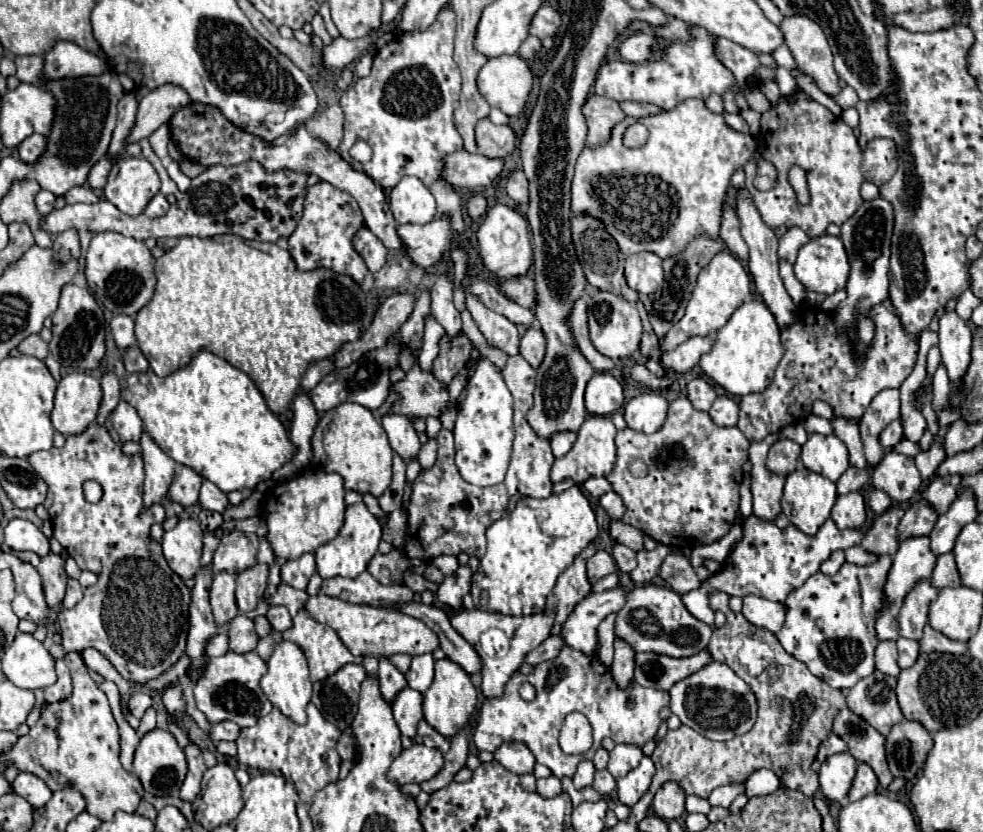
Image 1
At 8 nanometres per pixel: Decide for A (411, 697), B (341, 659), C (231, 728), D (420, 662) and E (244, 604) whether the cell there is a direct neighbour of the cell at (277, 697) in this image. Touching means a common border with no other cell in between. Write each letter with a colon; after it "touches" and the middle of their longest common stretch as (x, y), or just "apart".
A: apart
B: touches (303, 654)
C: apart
D: apart
E: apart

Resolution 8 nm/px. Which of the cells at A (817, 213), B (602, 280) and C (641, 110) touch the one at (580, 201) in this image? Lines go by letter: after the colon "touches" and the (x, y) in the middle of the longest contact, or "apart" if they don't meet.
A: touches (756, 168)
B: touches (604, 227)
C: touches (644, 116)

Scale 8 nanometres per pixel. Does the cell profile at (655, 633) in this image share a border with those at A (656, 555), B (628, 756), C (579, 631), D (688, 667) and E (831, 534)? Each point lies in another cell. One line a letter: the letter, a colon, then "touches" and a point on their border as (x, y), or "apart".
A: touches (641, 584)
B: apart
C: touches (625, 599)
D: touches (670, 655)
E: touches (692, 614)

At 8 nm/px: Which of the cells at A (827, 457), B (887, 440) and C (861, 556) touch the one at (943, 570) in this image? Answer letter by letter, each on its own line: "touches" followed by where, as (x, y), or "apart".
A: apart
B: apart
C: apart

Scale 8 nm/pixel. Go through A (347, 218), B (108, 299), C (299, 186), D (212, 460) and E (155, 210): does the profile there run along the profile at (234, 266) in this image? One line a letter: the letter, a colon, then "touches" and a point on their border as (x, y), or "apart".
A: touches (319, 267)
B: touches (154, 289)
C: touches (230, 233)
D: touches (228, 363)
E: apart

